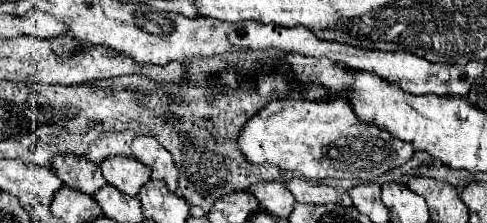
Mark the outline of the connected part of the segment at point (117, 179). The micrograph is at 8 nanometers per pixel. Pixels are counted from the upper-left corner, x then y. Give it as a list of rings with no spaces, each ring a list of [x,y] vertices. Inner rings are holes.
[[[110,155],[100,169],[110,185],[130,197],[136,197],[140,187],[150,179],[150,167],[136,161],[132,155]]]

